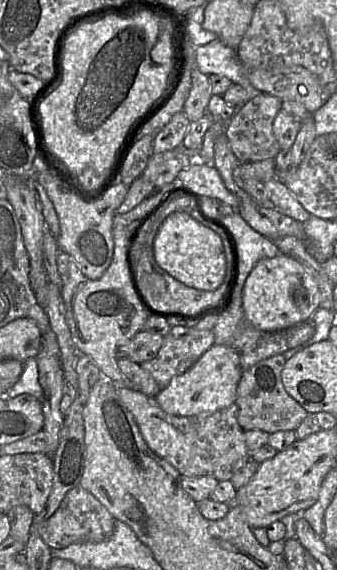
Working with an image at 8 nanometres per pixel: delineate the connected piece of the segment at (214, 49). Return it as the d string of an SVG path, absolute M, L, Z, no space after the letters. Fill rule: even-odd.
M218 38L196 48L196 67L207 76L220 75L242 86L249 100L261 93L249 81L247 70L240 63L236 49L228 47Z

